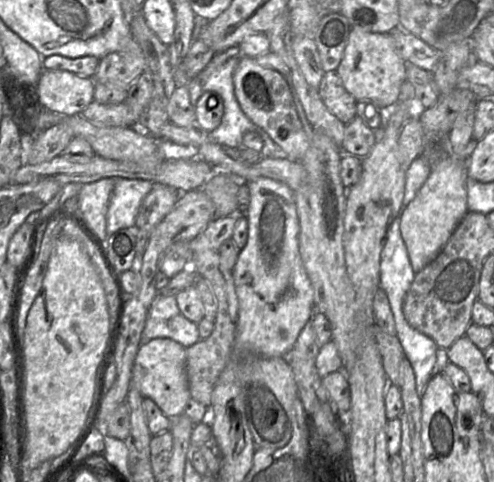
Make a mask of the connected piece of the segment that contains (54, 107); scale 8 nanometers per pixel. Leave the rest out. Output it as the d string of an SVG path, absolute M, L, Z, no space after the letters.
M44 70L34 92L43 109L60 115L81 114L94 101L95 81L66 70Z

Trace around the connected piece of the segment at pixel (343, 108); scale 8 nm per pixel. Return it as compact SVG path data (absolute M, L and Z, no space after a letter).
M325 72L318 87L320 98L328 110L343 124L357 117L357 101L345 89L336 72Z

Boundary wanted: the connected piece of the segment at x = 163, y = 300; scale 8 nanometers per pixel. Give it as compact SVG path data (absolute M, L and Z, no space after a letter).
M157 294L148 310L143 329L143 341L167 337L188 348L200 340L197 324L181 313L175 296Z

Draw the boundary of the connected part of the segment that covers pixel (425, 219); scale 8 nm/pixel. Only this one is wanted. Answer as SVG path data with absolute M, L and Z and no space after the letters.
M451 154L431 169L427 180L404 210L400 232L415 274L437 257L468 212L467 177L467 159L456 158Z

